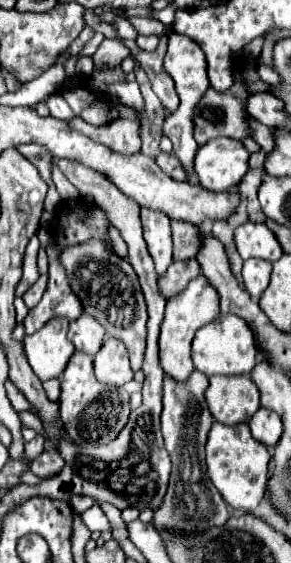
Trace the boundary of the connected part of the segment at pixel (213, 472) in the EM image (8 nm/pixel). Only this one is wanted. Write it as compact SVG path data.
M218 421L212 423L206 443L208 475L230 507L245 513L254 513L254 509L266 495L268 461L270 461L268 447L264 447L252 437L248 423L240 425L224 425Z

